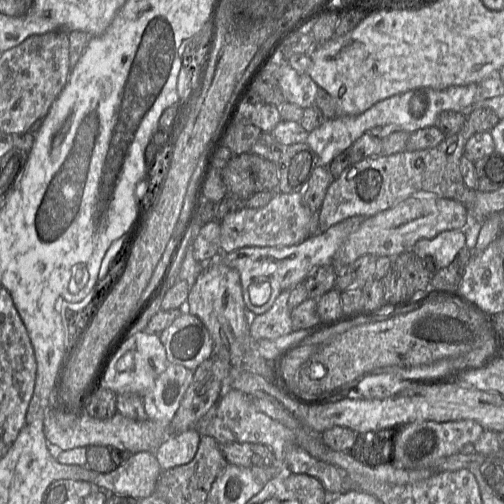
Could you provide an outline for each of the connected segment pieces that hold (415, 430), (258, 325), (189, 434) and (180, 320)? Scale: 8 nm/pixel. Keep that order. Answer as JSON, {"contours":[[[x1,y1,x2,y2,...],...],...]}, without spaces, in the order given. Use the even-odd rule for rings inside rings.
{"contours":[[[423,420,409,423,396,429,392,460,395,467,422,469,431,462,462,451,466,444,473,444,484,432,483,426,474,420,438,422]],[[290,289,282,291,272,307,251,319,250,335,258,339,276,339,294,331,289,306]],[[193,428,164,441,154,453,162,471,190,462,196,455,200,438]],[[187,302,180,310,181,314,158,335,169,362,195,370,211,357,214,341,200,318,189,313]]]}

